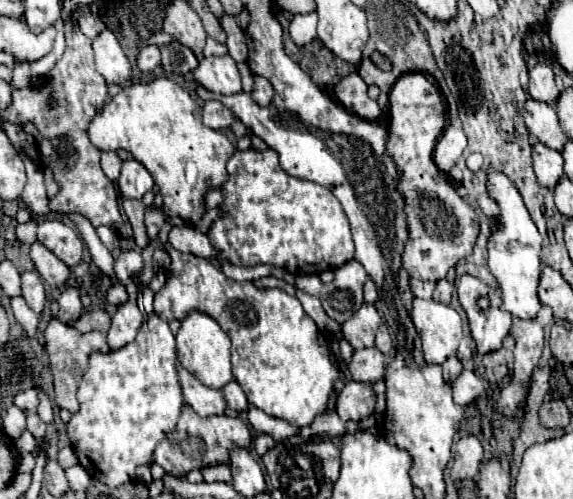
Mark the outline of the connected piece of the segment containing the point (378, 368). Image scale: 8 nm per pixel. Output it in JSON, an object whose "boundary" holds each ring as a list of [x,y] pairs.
{"boundary":[[[369,347],[369,349],[359,349],[353,353],[349,371],[351,371],[353,381],[373,385],[373,383],[385,379],[385,367],[387,367],[385,355],[379,349]]]}

